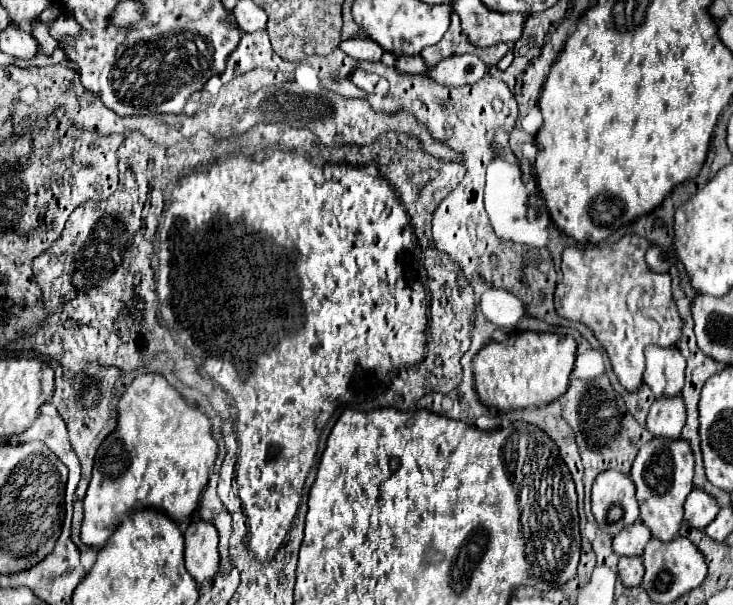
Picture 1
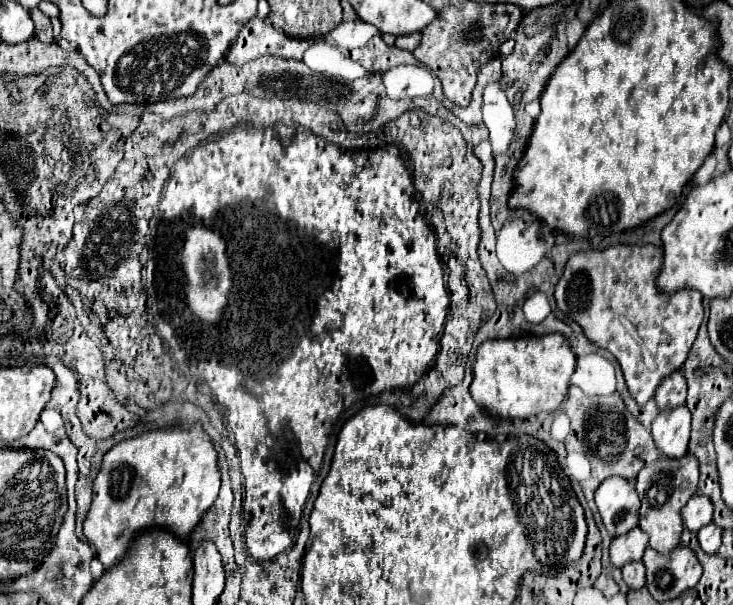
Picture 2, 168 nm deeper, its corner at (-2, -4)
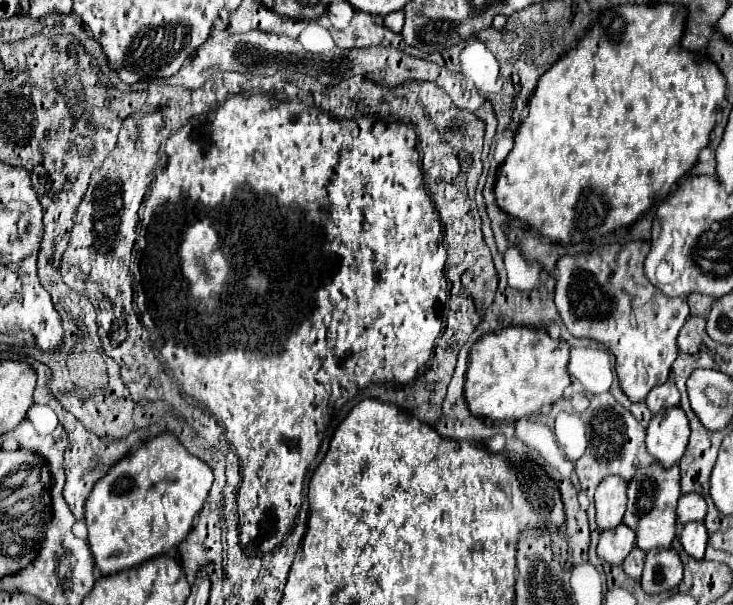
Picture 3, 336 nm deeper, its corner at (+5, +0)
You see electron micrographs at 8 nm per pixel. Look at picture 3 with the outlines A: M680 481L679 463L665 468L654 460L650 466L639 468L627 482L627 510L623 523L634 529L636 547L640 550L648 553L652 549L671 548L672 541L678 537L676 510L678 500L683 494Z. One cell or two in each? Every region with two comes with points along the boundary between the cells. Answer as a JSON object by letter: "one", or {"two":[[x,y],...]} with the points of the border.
{"A":"one"}

